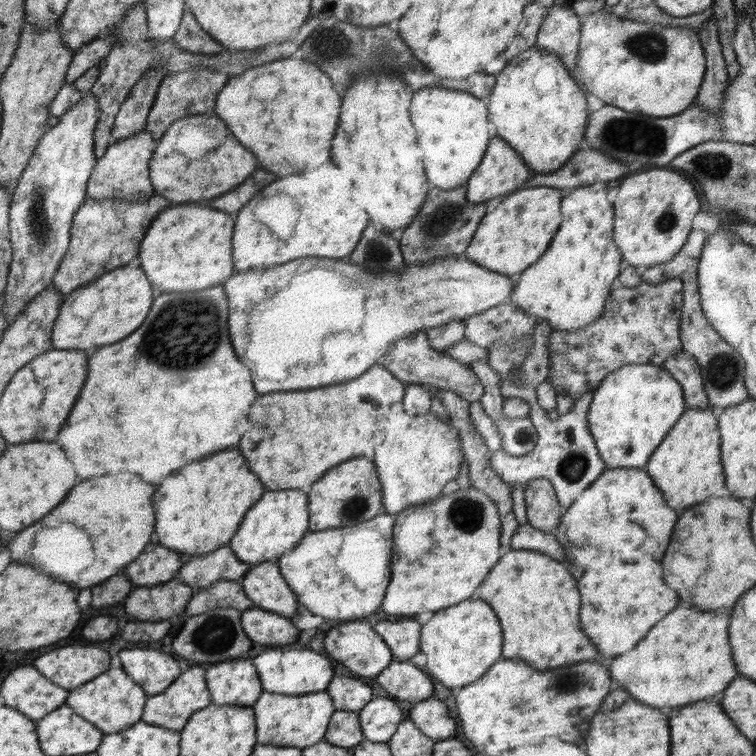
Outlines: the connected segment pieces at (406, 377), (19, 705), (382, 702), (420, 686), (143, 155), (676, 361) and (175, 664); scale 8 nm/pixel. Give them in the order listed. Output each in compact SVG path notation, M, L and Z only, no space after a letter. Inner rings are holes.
M421 329L397 339L381 364L407 385L433 385L461 395L465 400L469 400L470 404L479 402L478 400L484 394L484 387L481 386L477 376L470 372L469 366L465 367L467 364L461 364L461 362L457 362L457 360L444 356L442 352L435 350L427 334L428 329Z
M35 666L13 670L1 688L5 704L29 714L33 720L41 720L59 709L68 701L69 694L70 690L45 678Z
M389 697L373 699L358 713L365 738L373 742L388 743L403 722L403 710Z
M394 659L375 679L391 697L413 703L428 700L435 692L435 682L410 661Z
M147 129L137 133L136 136L112 143L105 156L97 162L89 180L88 196L99 199L99 201L109 199L135 201L147 199L149 195L153 195L156 190L152 183L150 164L157 146L156 136Z
M681 352L661 362L662 368L681 386L685 407L689 409L713 411L718 415L703 391L703 381L696 360L689 354Z
M131 648L116 652L122 668L149 696L164 693L181 676L181 662L159 650Z

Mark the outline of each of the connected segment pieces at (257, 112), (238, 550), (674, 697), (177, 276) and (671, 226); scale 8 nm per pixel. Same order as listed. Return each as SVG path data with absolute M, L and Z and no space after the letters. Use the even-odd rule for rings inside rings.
M283 58L263 66L247 70L247 74L230 77L221 89L214 112L219 118L229 122L229 128L261 158L261 168L267 168L279 176L297 174L303 170L319 168L331 158L331 142L337 130L343 96L335 90L329 74L325 74L317 64L307 60ZM263 74L277 74L281 80L281 90L277 100L259 100L255 96L255 82Z
M269 490L263 494L263 498L257 502L257 506L253 506L253 510L249 510L249 514L245 516L245 522L241 524L241 530L237 530L237 538L233 538L231 546L235 550L235 554L246 563L261 564L261 562L279 562L279 558L287 552L293 550L299 540L307 534L309 530L309 498L307 494L299 492L299 490Z
M675 608L671 614L665 614L633 650L609 662L609 677L621 682L635 700L653 708L683 706L723 692L737 676L727 644L727 626L729 616L725 614Z
M177 206L161 212L157 222L149 228L145 242L141 244L141 268L149 274L149 280L159 286L163 292L195 292L213 288L217 284L225 284L233 274L233 232L235 220L231 214L221 212L211 206Z
M647 170L643 174L627 176L618 185L613 205L612 239L627 265L639 270L671 260L687 240L691 230L691 220L699 212L699 199L695 195L693 183L685 176L669 170Z

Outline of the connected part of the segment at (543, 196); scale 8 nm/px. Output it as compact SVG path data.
M548 186L519 188L503 196L501 204L493 212L488 210L481 217L480 224L477 225L476 232L469 241L465 258L487 270L510 278L516 277L543 254L549 240L557 231L561 222L561 212L559 212L561 197L560 190Z

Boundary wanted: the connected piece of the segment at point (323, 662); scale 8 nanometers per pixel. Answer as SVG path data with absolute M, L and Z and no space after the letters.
M267 650L253 658L253 663L261 675L264 692L302 695L327 691L335 678L333 662L315 650Z

